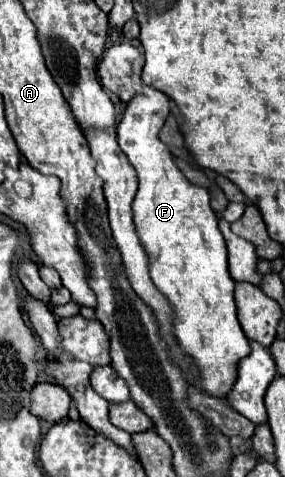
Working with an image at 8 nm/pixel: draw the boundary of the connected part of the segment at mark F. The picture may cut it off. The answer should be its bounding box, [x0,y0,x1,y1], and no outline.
[117,84,249,396]

